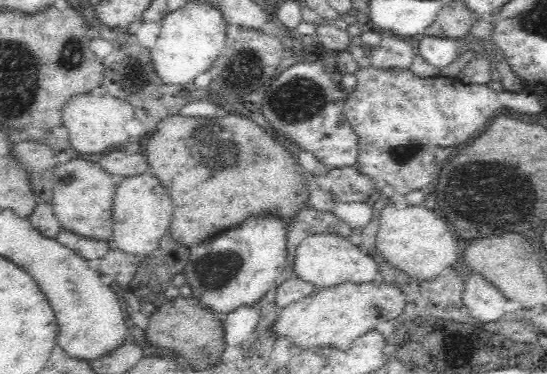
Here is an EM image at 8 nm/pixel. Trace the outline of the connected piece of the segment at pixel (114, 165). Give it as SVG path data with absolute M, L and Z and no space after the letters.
M124 148L107 150L98 163L115 178L149 171L148 157L144 152L128 152Z

